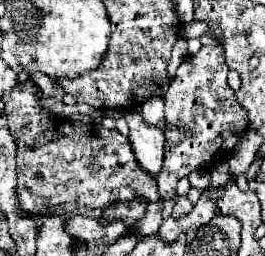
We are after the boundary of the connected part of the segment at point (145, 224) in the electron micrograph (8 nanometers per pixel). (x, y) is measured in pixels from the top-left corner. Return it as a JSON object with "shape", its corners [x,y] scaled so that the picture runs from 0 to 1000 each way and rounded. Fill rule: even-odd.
{"shape":[[[611,781],[589,789],[589,797],[558,797],[558,805],[551,805],[543,852],[528,852],[528,867],[506,867],[498,914],[513,914],[521,938],[596,906],[604,875],[611,875],[611,797],[619,797]]]}

